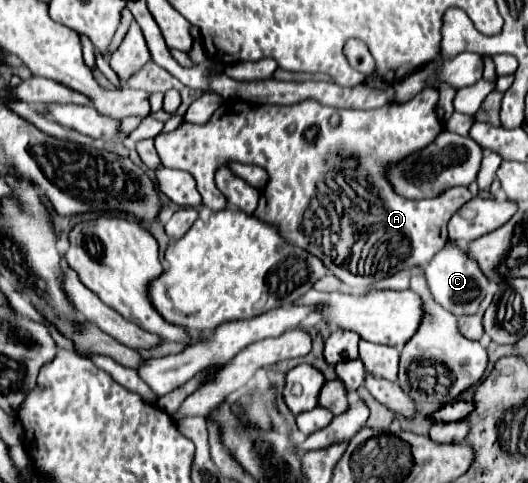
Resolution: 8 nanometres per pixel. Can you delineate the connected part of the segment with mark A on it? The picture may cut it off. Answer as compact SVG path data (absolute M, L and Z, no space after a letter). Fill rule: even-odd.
M435 62L395 84L393 102L377 108L377 112L327 108L313 98L289 106L261 104L243 112L217 108L205 124L183 122L179 128L159 134L155 148L164 167L185 170L197 180L203 206L209 206L213 212L223 210L227 204L215 186L215 168L239 162L267 170L273 184L267 184L261 192L255 216L279 226L287 242L319 256L329 272L345 286L365 290L371 282L393 276L405 268L425 266L445 246L449 218L473 198L467 186L455 186L437 198L407 200L397 196L387 178L391 166L397 166L407 156L429 146L429 142L441 134L443 122L454 112L453 98L457 89L427 86L427 76L433 74L431 68L435 68L433 64ZM329 210L333 210L335 216L343 212L351 220L351 224L347 224L351 228L333 230L331 224L343 222L341 218L333 218ZM363 224L373 226L373 230L367 232L359 228Z

